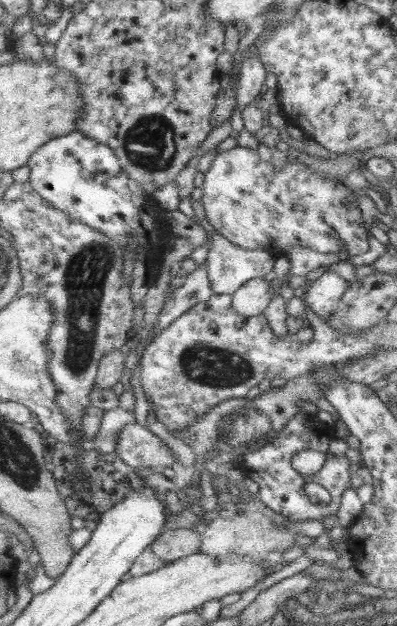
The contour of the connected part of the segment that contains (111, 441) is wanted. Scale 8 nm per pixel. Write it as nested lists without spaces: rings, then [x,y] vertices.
[[[118,407],[117,409],[104,412],[104,419],[99,432],[95,440],[90,443],[91,449],[105,455],[116,452],[120,432],[130,422],[137,422],[135,414],[129,412],[129,410],[125,410],[125,408]]]

